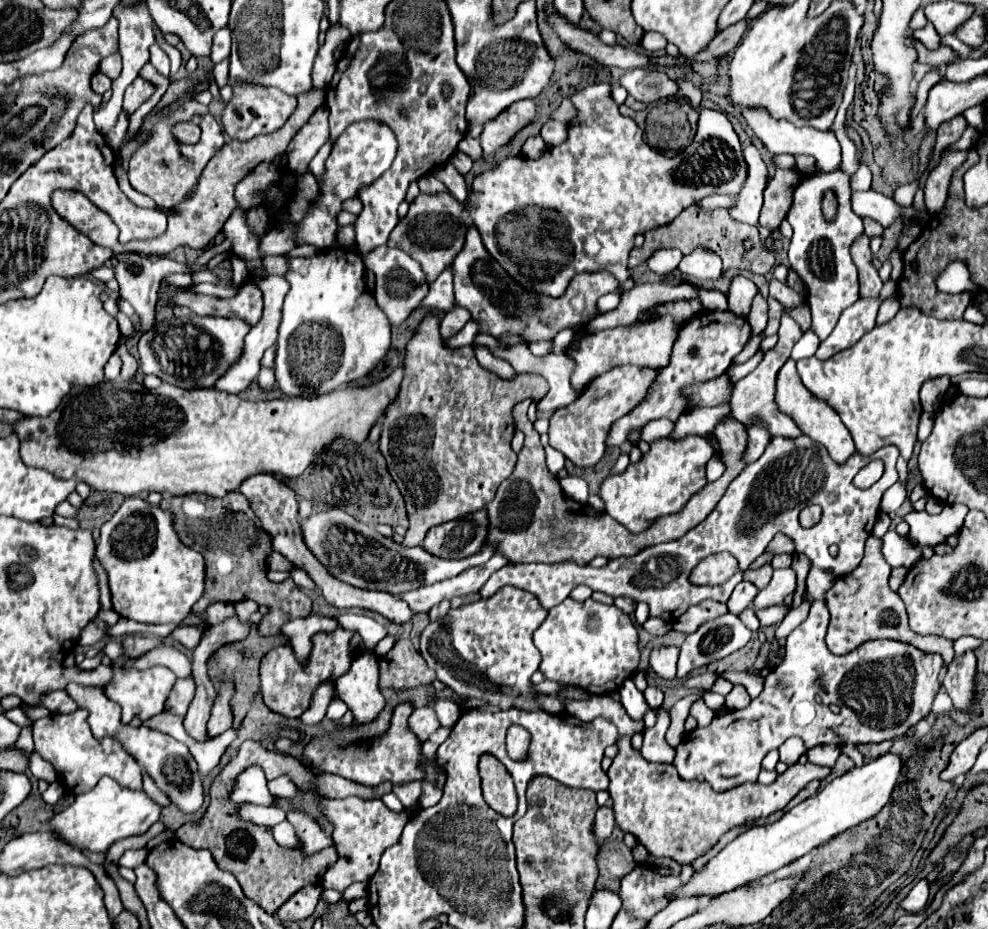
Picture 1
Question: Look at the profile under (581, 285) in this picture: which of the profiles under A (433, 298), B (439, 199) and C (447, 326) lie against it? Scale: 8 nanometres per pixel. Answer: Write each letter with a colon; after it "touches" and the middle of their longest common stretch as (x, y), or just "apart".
A: touches (453, 285)
B: touches (463, 245)
C: touches (466, 309)

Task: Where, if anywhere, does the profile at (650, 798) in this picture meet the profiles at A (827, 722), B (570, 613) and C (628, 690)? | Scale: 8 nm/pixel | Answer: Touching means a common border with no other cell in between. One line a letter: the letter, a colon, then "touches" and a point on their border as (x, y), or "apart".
A: touches (708, 782)
B: touches (599, 694)
C: touches (627, 713)

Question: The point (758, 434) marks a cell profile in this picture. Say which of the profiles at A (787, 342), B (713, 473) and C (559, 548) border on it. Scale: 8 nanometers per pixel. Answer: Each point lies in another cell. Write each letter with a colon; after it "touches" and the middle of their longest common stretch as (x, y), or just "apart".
A: touches (763, 426)
B: apart
C: touches (745, 445)

